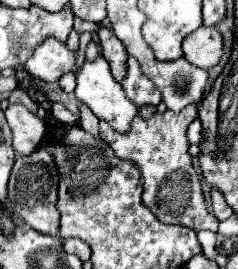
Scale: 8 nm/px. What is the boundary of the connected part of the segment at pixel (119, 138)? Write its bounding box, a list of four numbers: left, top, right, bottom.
[99,104,219,232]

